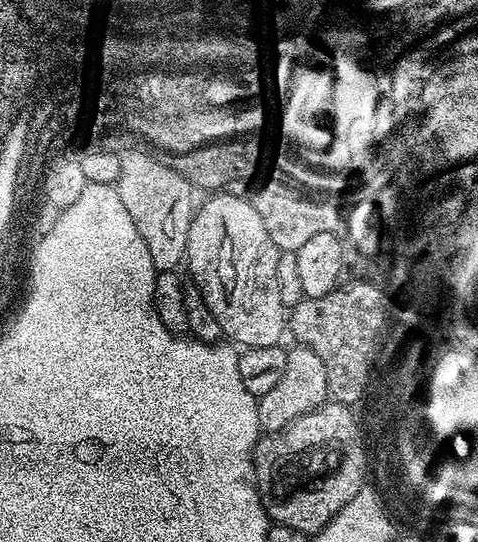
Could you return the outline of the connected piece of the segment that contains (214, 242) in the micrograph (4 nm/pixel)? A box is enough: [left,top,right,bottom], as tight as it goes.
[184,194,288,348]

